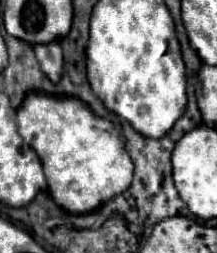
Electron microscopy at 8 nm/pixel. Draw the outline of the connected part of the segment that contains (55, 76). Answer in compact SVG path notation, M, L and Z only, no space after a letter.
M49 42L49 44L37 44L35 48L35 56L41 64L41 70L49 76L51 82L59 82L61 72L64 69L63 54L61 54L61 46L59 42Z

